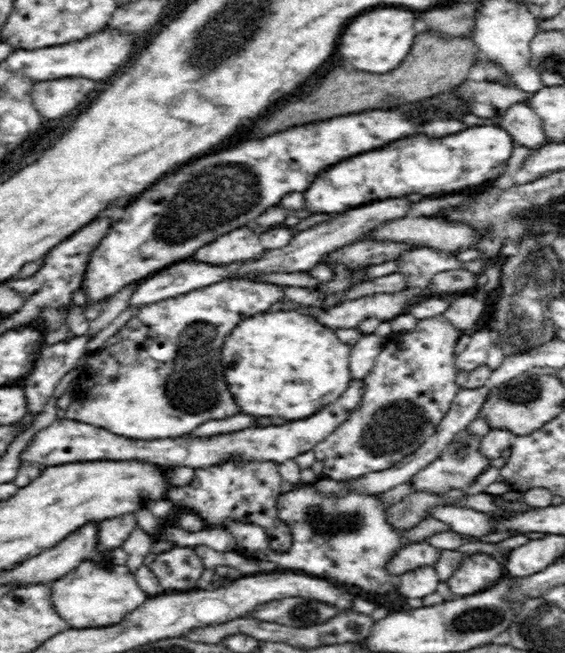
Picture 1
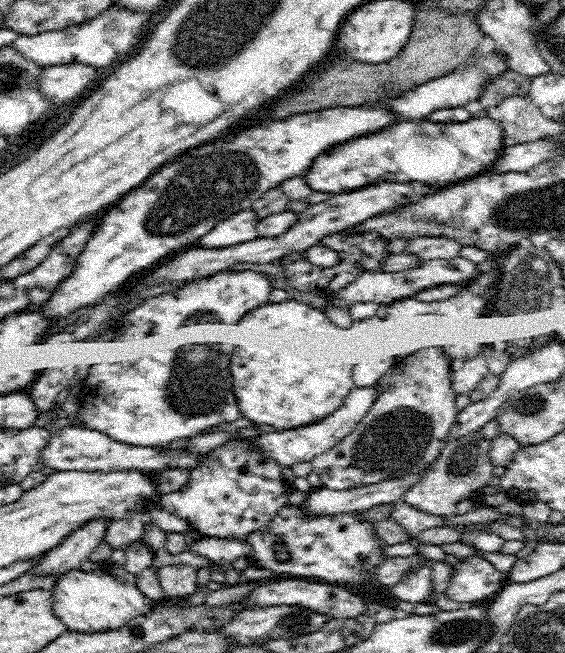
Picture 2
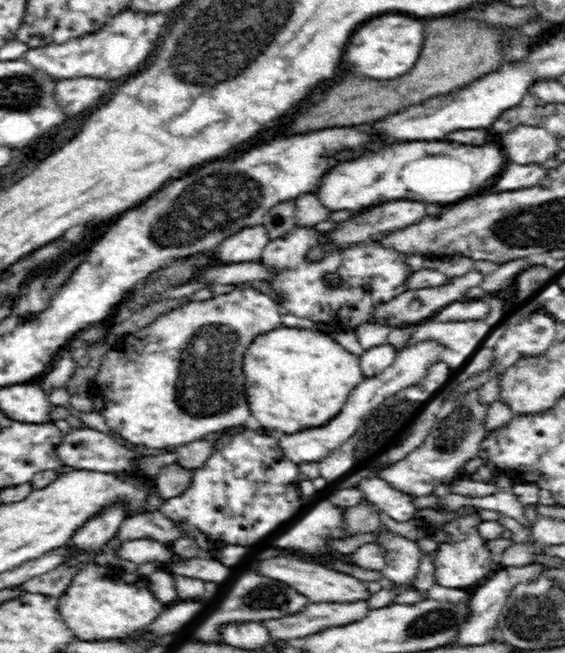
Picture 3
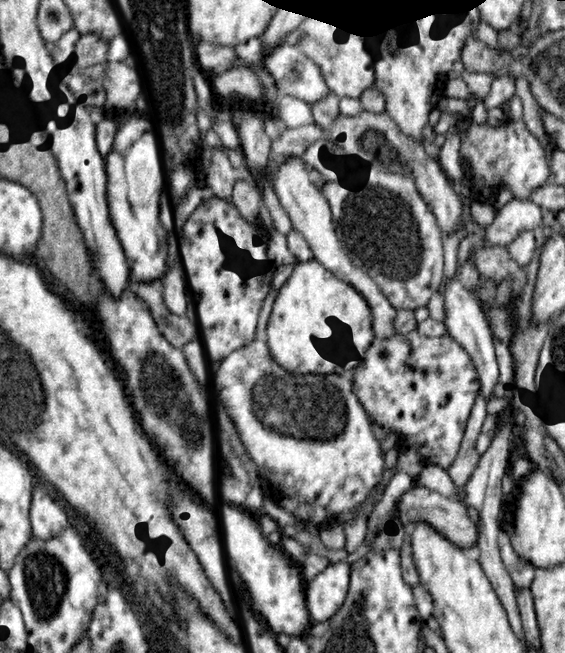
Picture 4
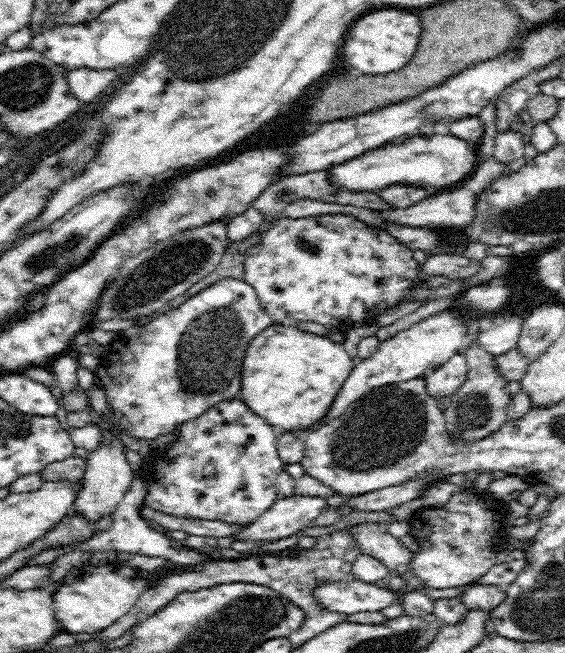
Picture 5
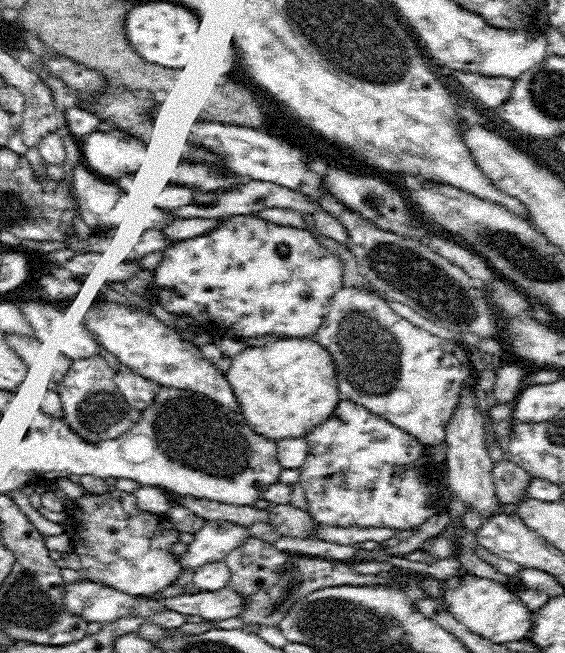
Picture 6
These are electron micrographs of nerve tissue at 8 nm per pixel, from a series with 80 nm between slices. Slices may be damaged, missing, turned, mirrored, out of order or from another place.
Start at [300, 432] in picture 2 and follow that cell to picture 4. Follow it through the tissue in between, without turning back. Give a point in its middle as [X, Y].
[308, 208]

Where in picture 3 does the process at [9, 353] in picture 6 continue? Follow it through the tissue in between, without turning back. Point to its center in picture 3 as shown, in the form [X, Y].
[532, 385]

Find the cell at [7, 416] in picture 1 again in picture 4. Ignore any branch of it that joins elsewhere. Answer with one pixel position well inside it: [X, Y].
[328, 589]

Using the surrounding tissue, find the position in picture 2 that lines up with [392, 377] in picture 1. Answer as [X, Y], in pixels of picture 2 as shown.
[395, 392]

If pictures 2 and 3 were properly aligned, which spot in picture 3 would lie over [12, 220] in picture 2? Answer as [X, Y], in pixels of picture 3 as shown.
[15, 230]

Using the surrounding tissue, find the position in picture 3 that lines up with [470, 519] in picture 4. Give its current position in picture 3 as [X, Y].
[106, 534]

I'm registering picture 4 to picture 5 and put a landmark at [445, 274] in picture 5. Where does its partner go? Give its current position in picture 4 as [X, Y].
[225, 165]

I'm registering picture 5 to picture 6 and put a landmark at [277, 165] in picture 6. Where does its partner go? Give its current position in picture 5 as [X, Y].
[302, 158]

